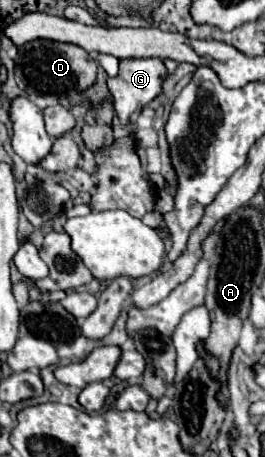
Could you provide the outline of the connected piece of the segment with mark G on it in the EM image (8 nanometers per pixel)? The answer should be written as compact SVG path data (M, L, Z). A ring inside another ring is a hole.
M121 59L119 75L107 79L115 111L123 125L133 123L141 109L161 91L167 67L161 59Z

